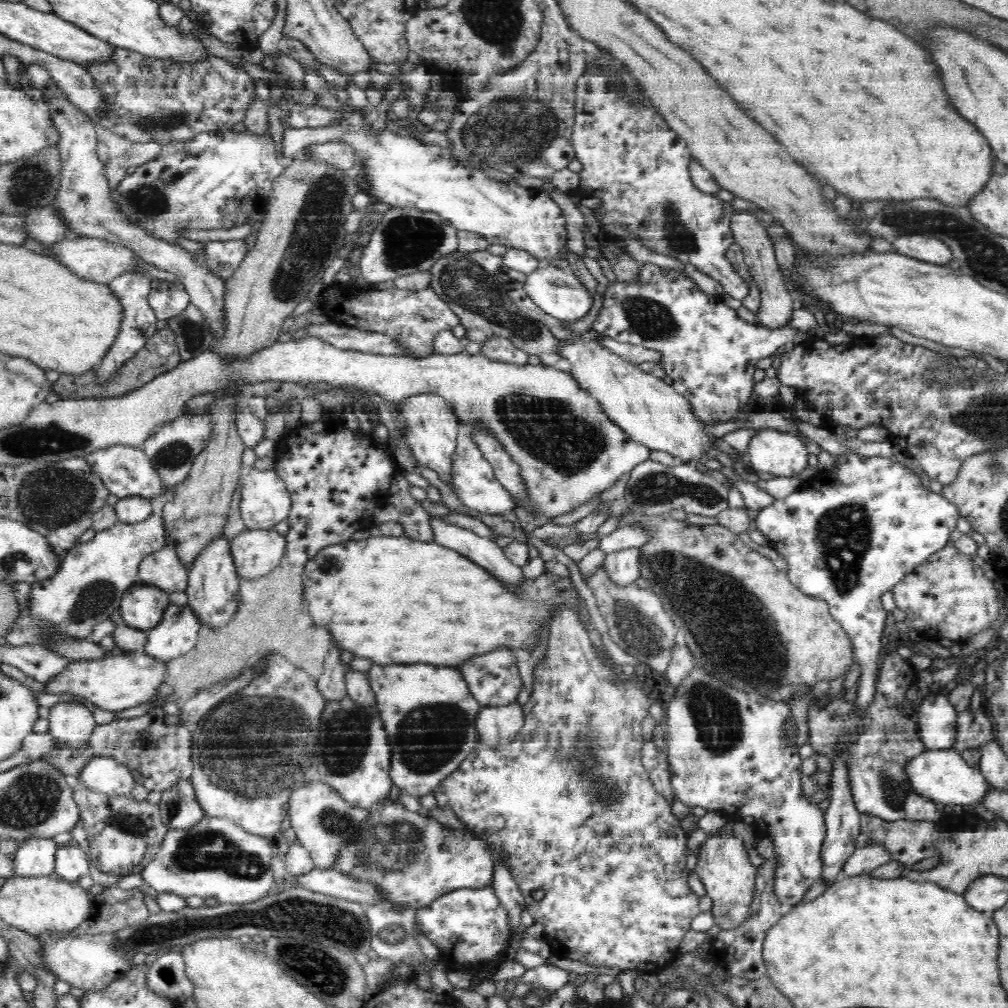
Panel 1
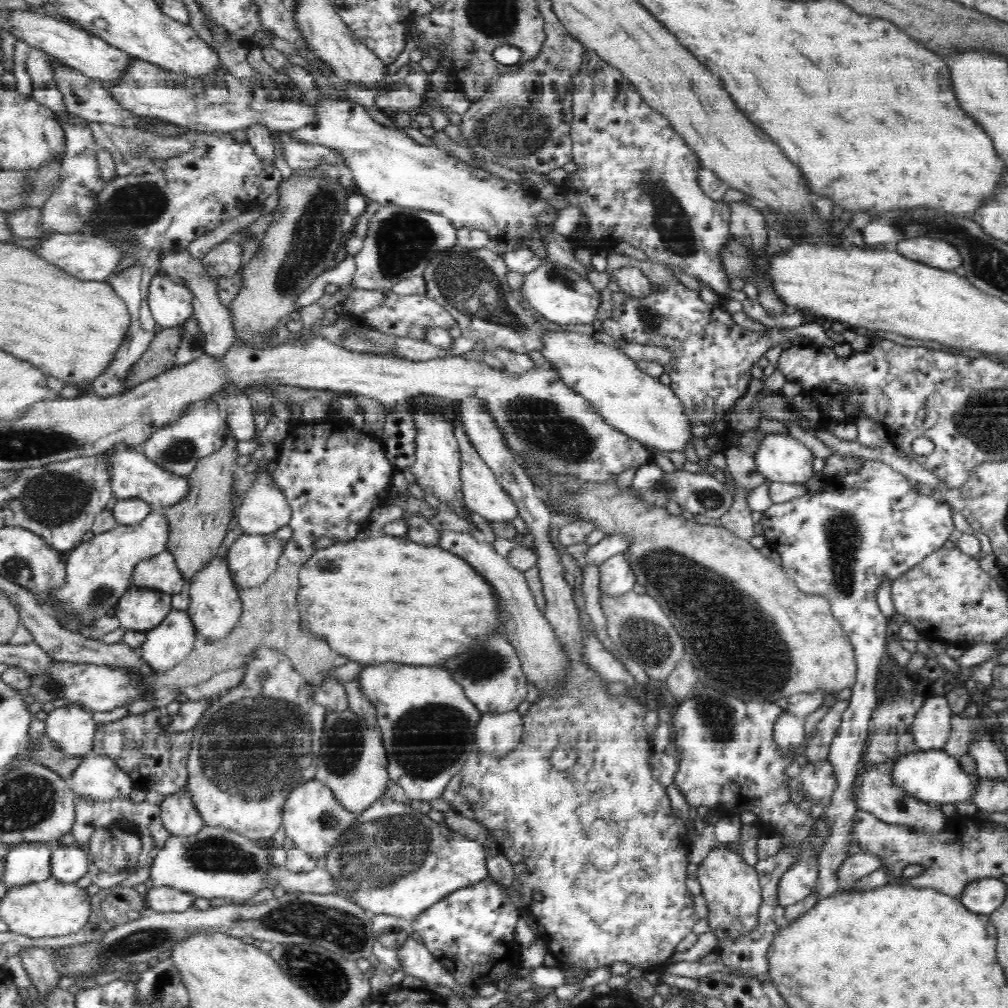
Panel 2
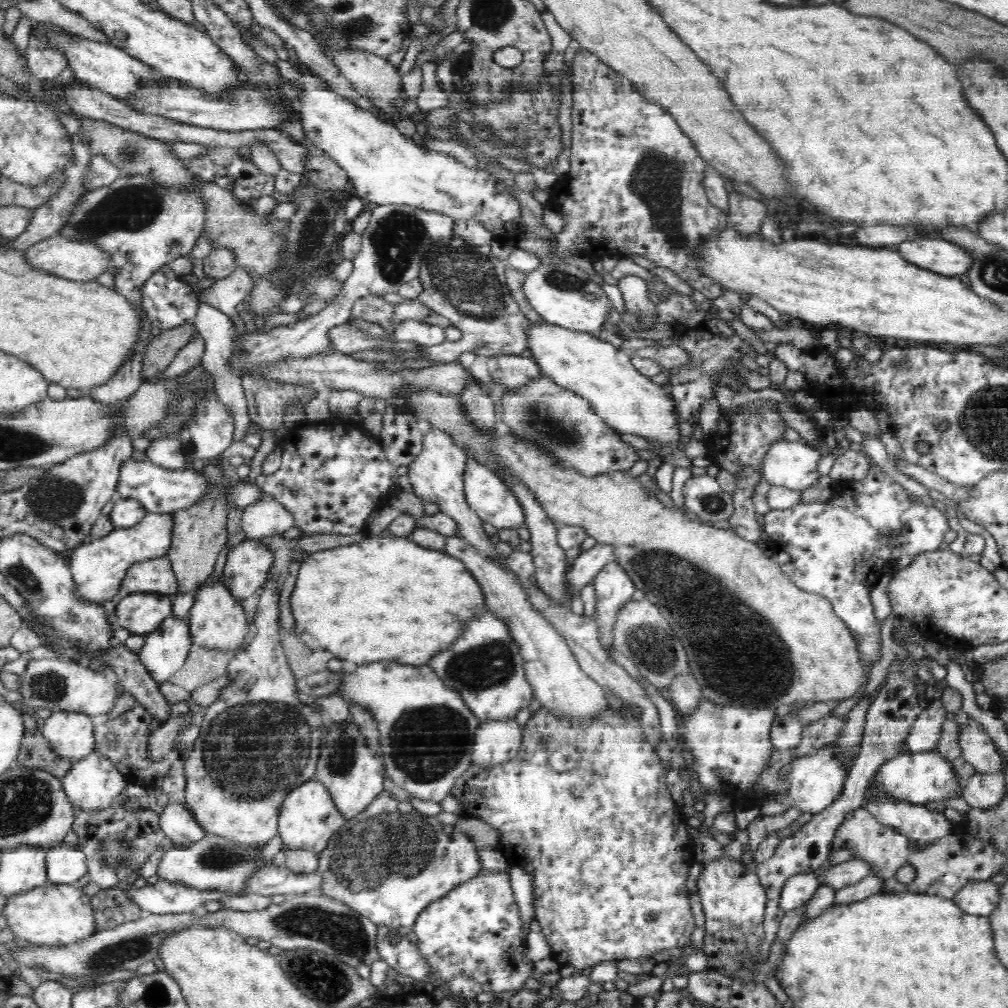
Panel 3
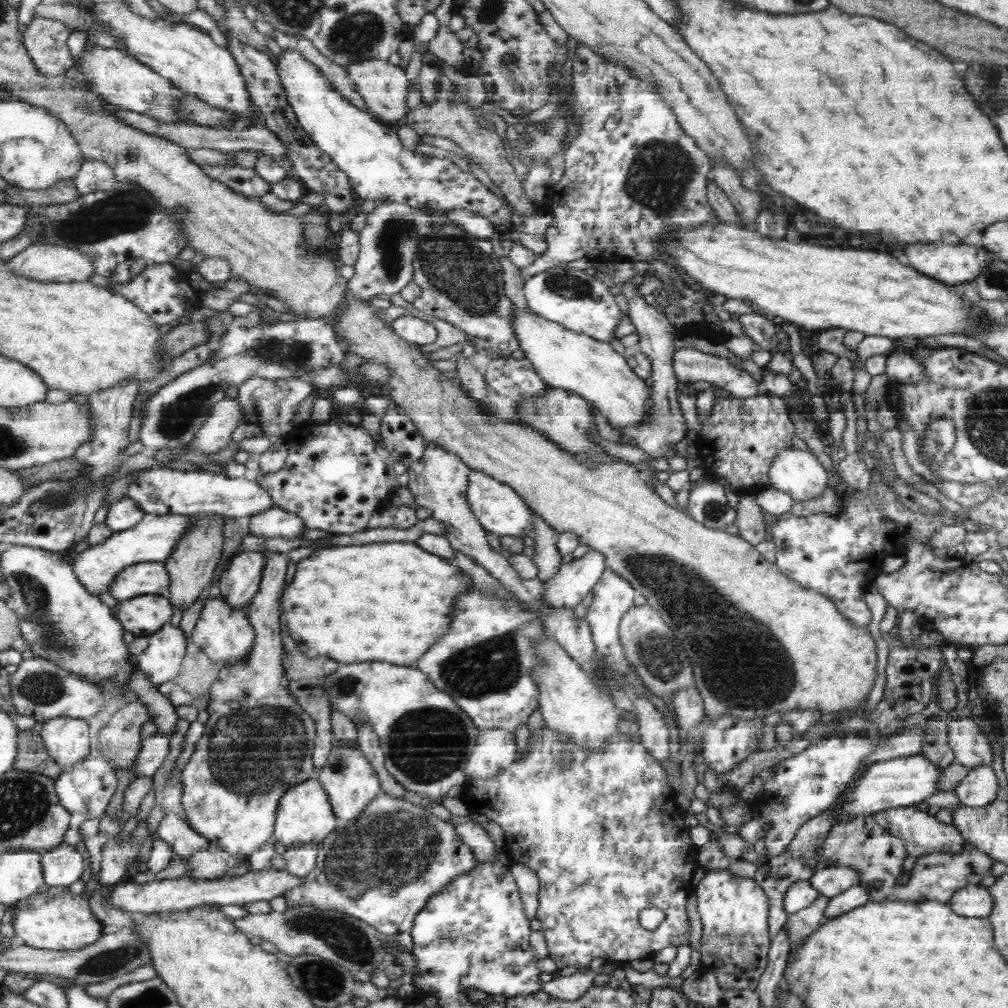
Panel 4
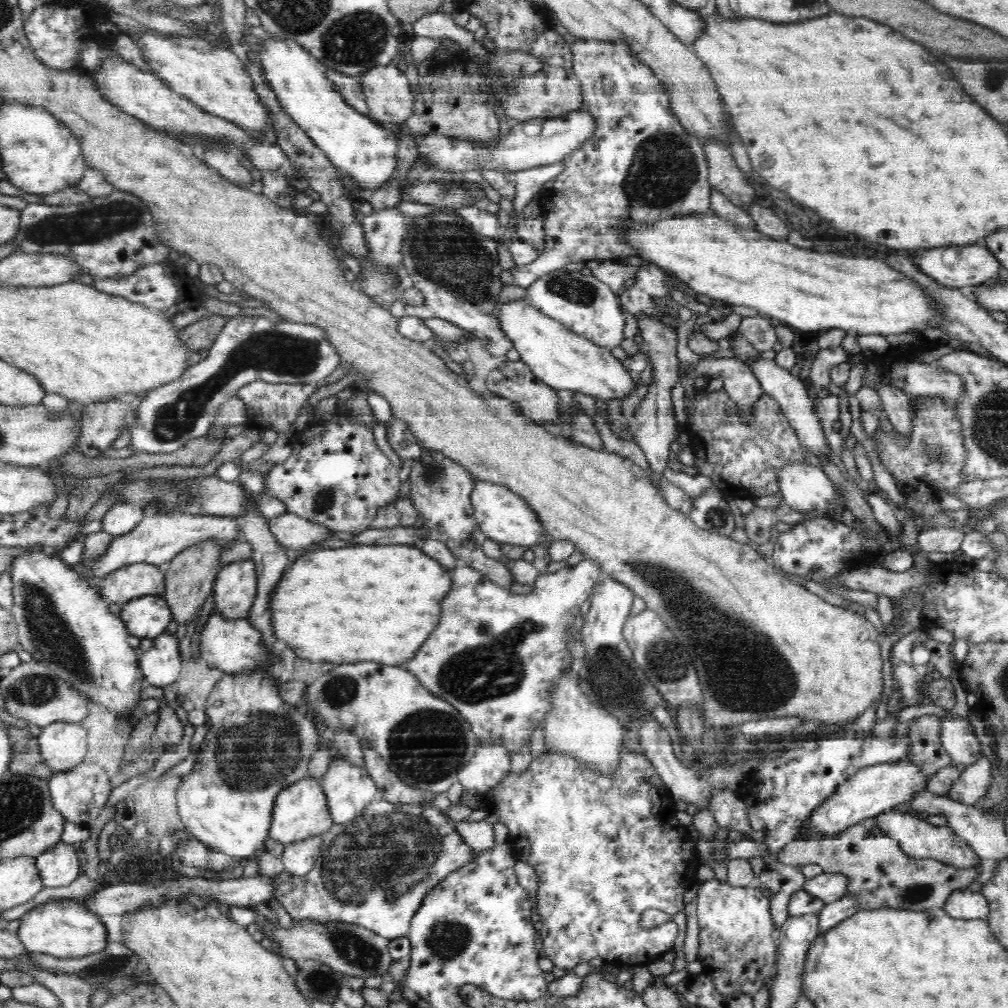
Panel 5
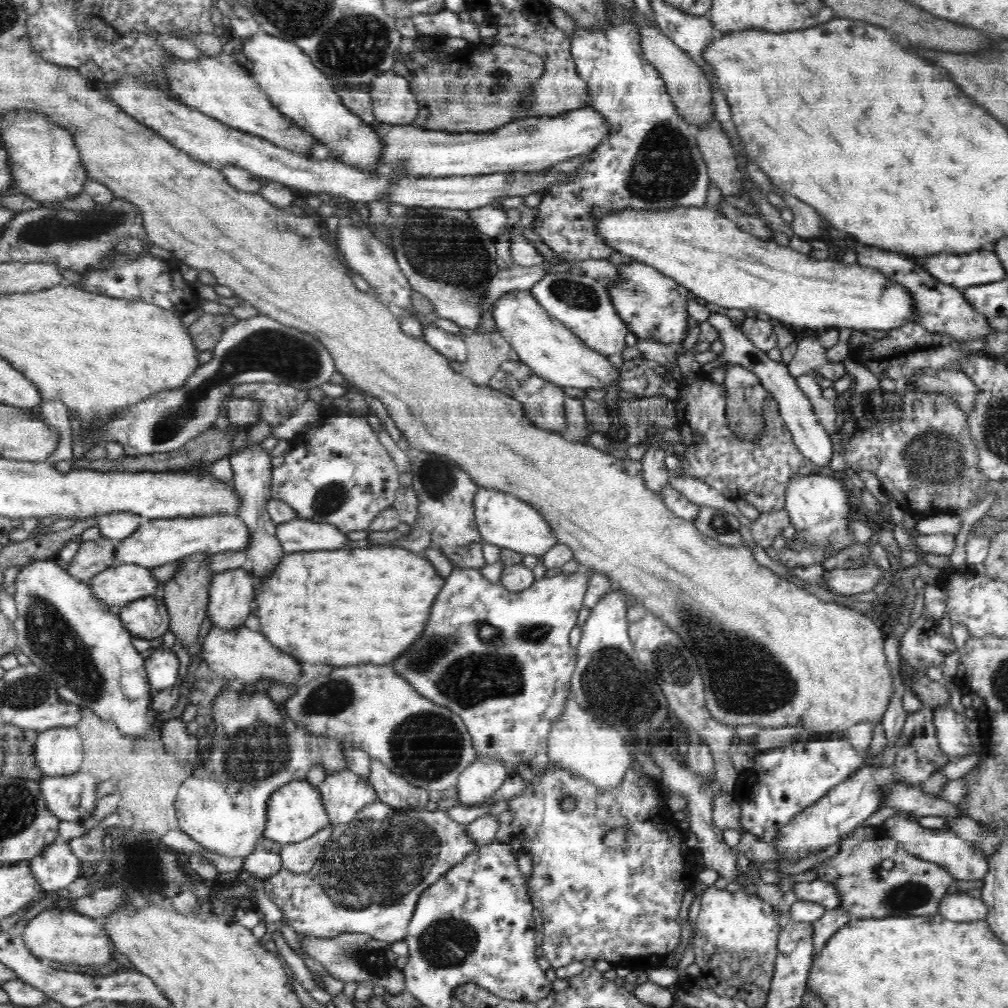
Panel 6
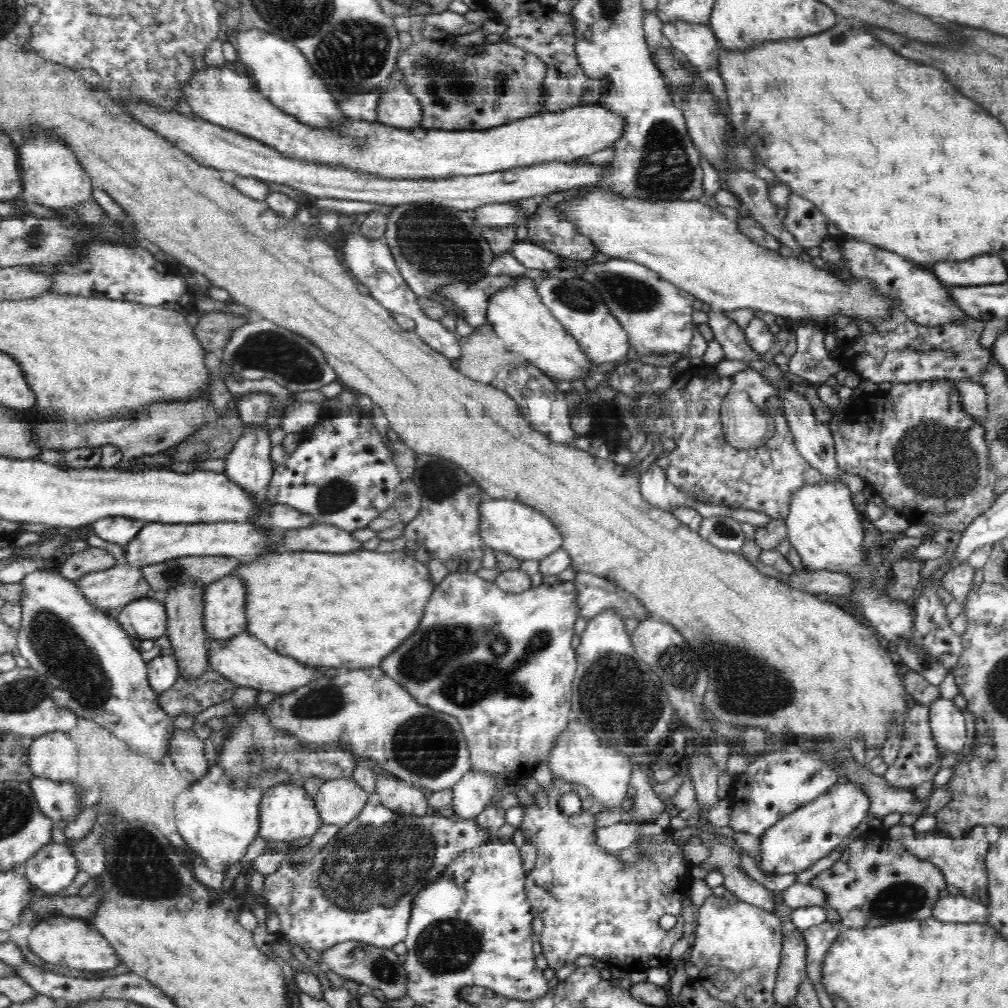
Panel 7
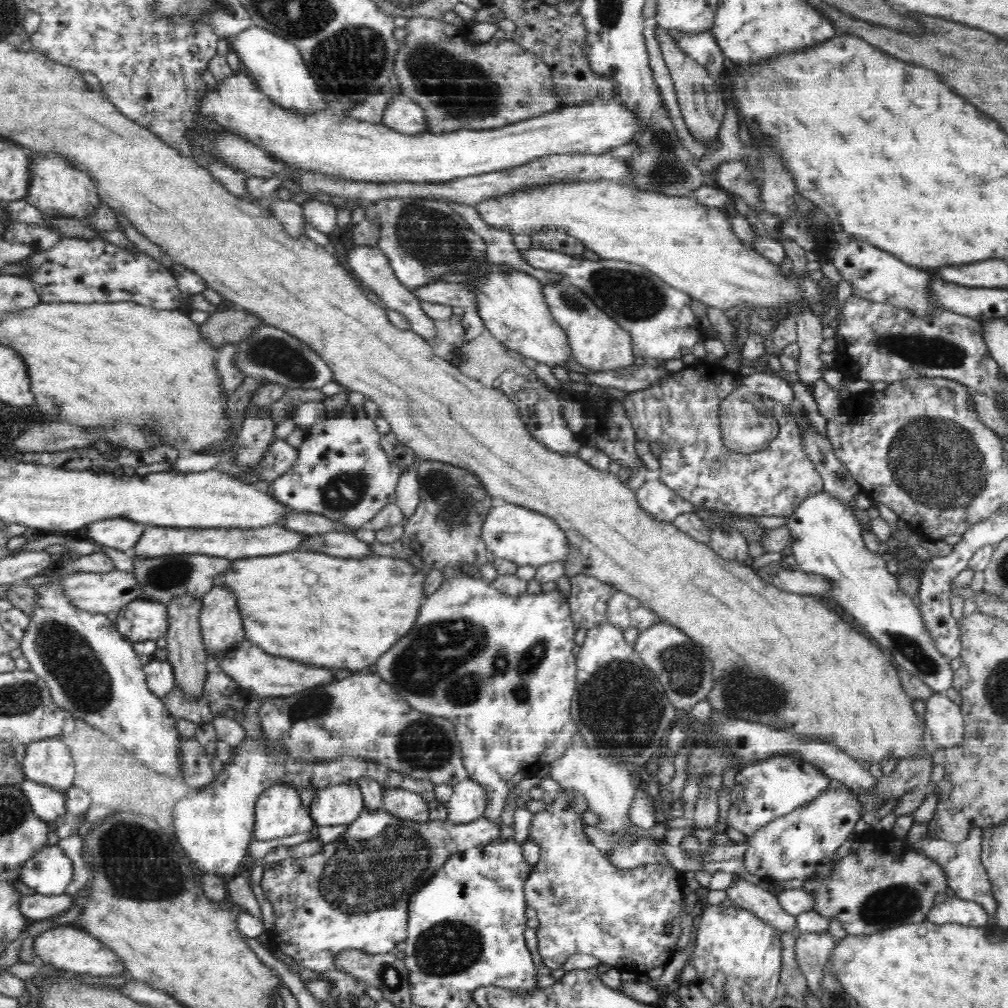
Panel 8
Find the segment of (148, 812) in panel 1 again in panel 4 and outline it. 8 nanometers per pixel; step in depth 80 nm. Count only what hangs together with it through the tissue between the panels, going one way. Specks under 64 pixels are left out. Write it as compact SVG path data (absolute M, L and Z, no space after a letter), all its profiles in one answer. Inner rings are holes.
M106 813L100 818L86 818L87 820L79 827L82 841L80 848L85 853L87 863L91 868L92 877L97 880L99 886L107 885L113 887L124 881L126 869L134 862L138 854L138 842L146 840L149 836L148 820L140 823L137 829L125 841L116 841L114 837L120 833L123 827L121 819L117 821L114 817L109 817Z

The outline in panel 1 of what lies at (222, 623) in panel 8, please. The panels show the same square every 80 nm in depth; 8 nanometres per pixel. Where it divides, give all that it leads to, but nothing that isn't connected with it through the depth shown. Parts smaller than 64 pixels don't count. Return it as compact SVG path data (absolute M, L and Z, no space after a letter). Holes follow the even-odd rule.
M246 528L232 540L239 578L260 578L276 569L287 552L287 537L273 528Z

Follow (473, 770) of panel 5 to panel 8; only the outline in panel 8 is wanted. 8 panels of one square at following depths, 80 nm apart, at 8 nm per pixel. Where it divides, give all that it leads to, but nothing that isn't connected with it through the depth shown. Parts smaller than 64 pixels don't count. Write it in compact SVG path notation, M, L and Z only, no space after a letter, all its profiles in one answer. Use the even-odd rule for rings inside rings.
M464 779L453 787L445 810L447 821L452 824L465 824L482 817L487 805L486 789L475 780Z

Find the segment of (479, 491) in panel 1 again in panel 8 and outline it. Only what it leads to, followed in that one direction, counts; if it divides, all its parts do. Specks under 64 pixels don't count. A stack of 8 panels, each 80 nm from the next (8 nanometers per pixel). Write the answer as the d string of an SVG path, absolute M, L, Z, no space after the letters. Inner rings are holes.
M501 500L495 501L488 510L481 538L490 557L512 561L518 567L528 564L538 569L551 563L560 563L567 561L571 552L565 532L549 516Z

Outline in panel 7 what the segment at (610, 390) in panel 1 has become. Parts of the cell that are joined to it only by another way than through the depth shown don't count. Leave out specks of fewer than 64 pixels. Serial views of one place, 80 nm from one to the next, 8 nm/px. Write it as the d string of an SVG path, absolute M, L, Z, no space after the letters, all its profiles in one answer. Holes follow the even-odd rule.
M523 276L507 280L515 283L515 286L498 289L488 297L485 317L493 326L493 331L506 342L508 351L522 354L536 370L542 370L550 376L560 376L558 380L578 380L580 376L588 378L588 370L594 368L594 362L583 346L541 302L536 283Z

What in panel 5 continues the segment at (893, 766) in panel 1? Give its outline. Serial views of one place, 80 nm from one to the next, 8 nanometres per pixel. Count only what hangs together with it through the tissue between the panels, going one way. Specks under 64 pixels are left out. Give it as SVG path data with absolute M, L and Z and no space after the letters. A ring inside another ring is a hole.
M888 810L888 814L880 813L876 816L877 824L887 835L899 841L903 851L913 859L928 859L934 857L936 860L955 866L956 868L978 868L982 863L979 856L969 847L963 838L960 838L955 829L950 826L930 826L926 820L920 820L916 816Z

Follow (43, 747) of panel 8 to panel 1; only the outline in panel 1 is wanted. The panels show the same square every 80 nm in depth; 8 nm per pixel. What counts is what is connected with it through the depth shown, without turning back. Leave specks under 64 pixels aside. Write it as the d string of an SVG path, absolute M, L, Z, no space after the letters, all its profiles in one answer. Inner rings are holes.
M61 702L49 710L49 733L61 746L72 750L88 746L90 734L98 725L94 714L82 703Z

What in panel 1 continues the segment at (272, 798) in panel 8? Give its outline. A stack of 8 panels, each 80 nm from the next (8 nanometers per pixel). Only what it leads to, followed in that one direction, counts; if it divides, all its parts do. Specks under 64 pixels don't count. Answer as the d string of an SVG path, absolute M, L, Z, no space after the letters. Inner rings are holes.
M320 780L309 781L308 784L292 791L288 803L288 820L296 834L297 841L313 857L314 864L320 869L332 869L336 866L340 852L349 844L354 836L365 831L365 825L371 820L372 811L348 804L335 788Z

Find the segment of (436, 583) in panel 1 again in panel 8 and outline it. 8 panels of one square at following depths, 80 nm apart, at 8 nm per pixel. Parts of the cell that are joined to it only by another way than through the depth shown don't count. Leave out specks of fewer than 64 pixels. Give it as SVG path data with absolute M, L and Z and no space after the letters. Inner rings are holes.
M293 551L285 554L258 556L248 559L240 559L232 561L230 568L220 574L218 578L214 578L214 585L226 586L227 589L235 590L235 596L238 596L240 617L244 618L243 626L246 634L243 638L260 644L260 648L264 648L264 652L272 654L272 656L284 656L284 658L292 658L298 660L300 664L310 664L314 667L328 667L331 670L339 668L348 668L348 670L356 671L366 668L374 669L374 662L388 650L392 648L404 634L408 634L416 622L416 616L420 614L420 606L424 602L425 596L422 593L424 582L427 576L423 570L418 570L415 565L407 561L374 555L364 557L362 560L352 560L352 558L332 558L332 556L316 553L315 551Z

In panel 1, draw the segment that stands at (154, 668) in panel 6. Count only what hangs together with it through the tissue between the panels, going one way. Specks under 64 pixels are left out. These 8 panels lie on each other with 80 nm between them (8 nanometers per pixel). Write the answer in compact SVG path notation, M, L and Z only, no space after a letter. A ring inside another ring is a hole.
M172 606L164 612L164 617L154 629L146 629L147 641L142 651L156 660L170 662L192 650L199 638L201 618L190 606Z

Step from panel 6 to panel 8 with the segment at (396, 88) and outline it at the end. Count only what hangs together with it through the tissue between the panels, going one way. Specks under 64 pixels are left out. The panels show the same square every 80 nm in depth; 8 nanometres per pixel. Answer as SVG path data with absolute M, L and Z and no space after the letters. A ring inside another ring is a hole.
M402 92L392 96L382 121L386 127L408 136L421 136L428 132L424 110Z

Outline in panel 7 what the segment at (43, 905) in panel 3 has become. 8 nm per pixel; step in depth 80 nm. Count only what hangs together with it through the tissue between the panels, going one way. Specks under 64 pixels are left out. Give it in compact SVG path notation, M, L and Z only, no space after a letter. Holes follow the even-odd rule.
M66 915L48 918L30 932L30 938L27 940L30 940L28 954L40 963L58 964L98 974L123 970L120 957L102 933L95 928L94 923L90 926L84 920L74 920L74 918L70 920Z

